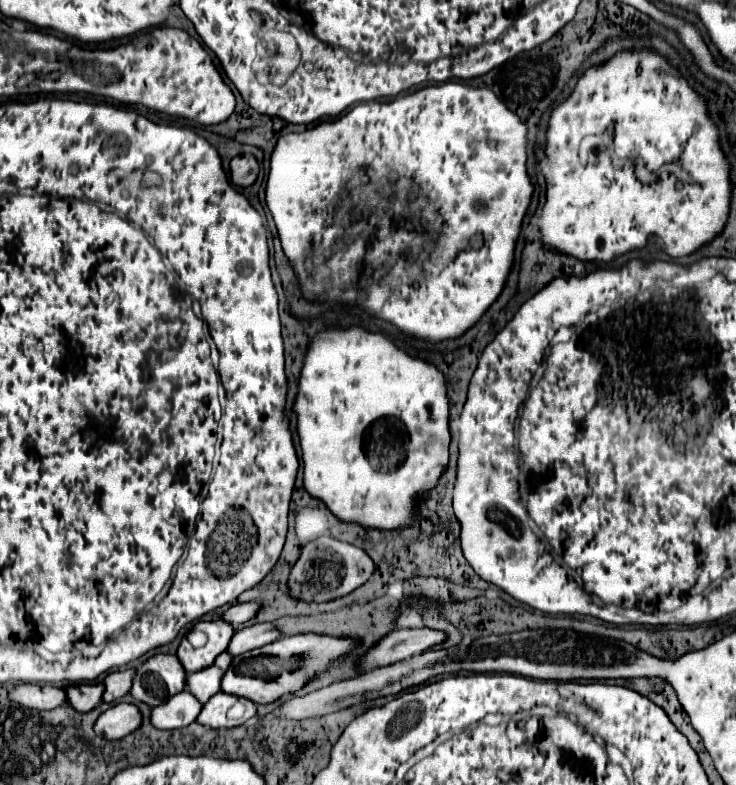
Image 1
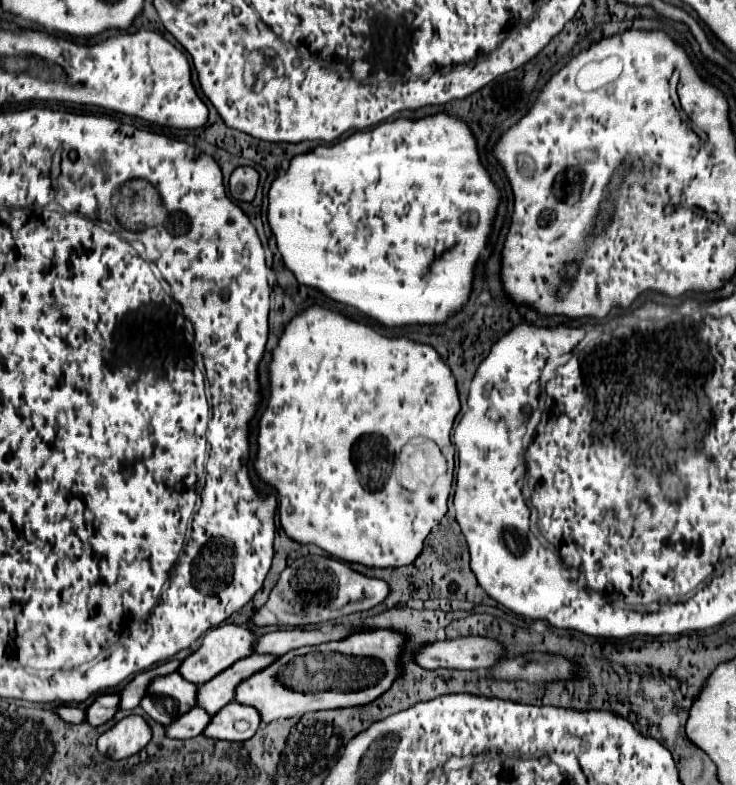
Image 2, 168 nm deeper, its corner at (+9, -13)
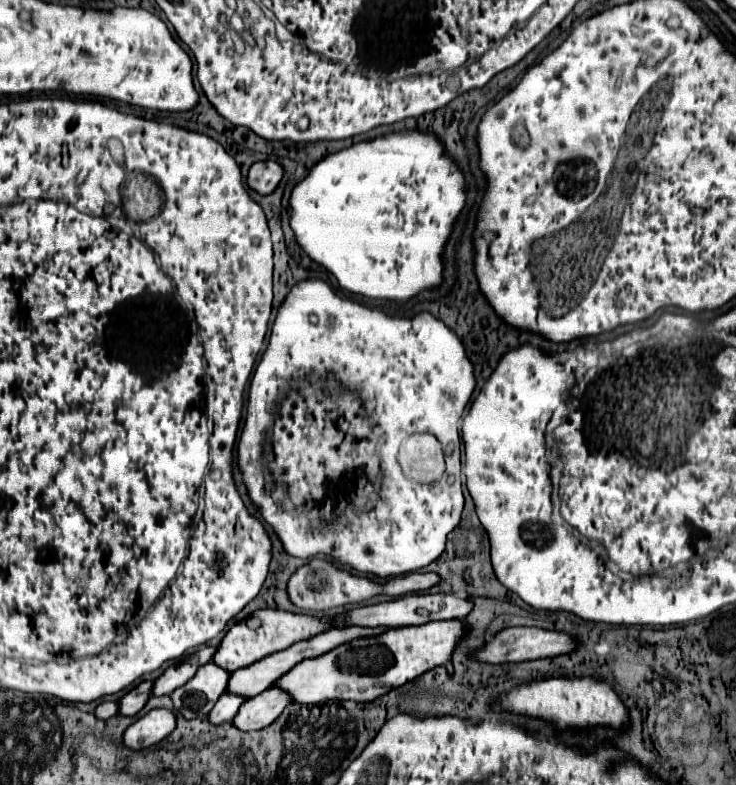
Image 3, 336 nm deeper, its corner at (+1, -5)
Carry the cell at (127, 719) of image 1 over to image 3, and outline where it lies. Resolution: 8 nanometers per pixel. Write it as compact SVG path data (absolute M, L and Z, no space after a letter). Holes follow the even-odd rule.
M153 709L125 731L125 745L131 749L143 749L159 743L177 727L175 713L169 709Z

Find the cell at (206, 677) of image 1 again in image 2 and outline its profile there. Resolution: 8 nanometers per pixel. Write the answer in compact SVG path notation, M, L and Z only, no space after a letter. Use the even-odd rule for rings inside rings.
M243 657L235 661L229 669L215 675L215 679L203 683L197 689L197 707L205 709L209 715L215 715L223 705L233 701L235 697L235 685L243 681L243 677L249 677L255 673L255 669L263 669L263 665L275 661L275 657Z

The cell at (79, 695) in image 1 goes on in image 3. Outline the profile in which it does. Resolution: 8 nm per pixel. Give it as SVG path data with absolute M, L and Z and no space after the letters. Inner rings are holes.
M143 681L139 683L135 689L131 689L121 701L121 715L137 715L145 705L147 701L151 699L153 695L153 681Z

